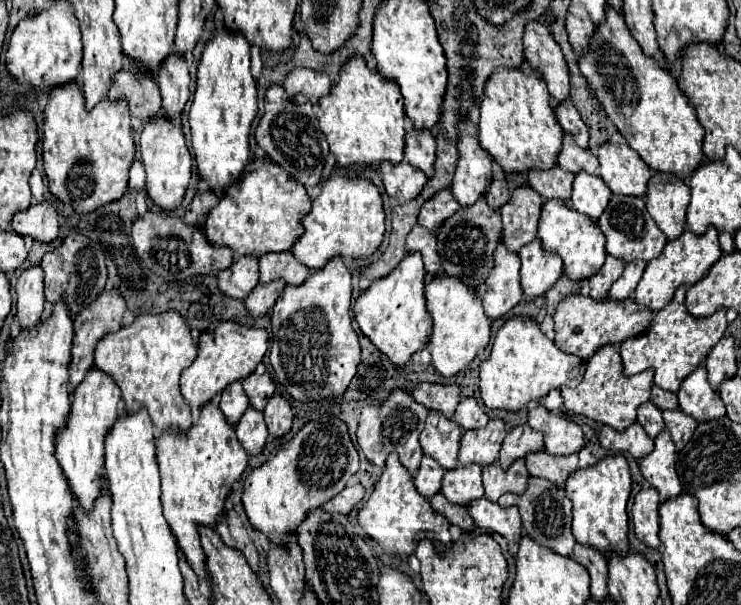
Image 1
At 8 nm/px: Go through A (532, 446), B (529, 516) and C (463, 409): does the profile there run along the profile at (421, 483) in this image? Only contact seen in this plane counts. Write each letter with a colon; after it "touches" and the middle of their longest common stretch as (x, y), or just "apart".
A: apart
B: apart
C: apart

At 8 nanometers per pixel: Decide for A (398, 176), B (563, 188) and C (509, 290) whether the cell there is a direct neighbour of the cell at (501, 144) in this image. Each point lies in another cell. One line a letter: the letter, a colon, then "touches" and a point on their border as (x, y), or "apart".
A: apart
B: touches (543, 169)
C: apart

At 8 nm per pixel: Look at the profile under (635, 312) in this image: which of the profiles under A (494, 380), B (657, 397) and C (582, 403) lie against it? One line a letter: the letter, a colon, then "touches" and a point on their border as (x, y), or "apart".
A: touches (568, 352)
B: apart
C: touches (601, 347)

